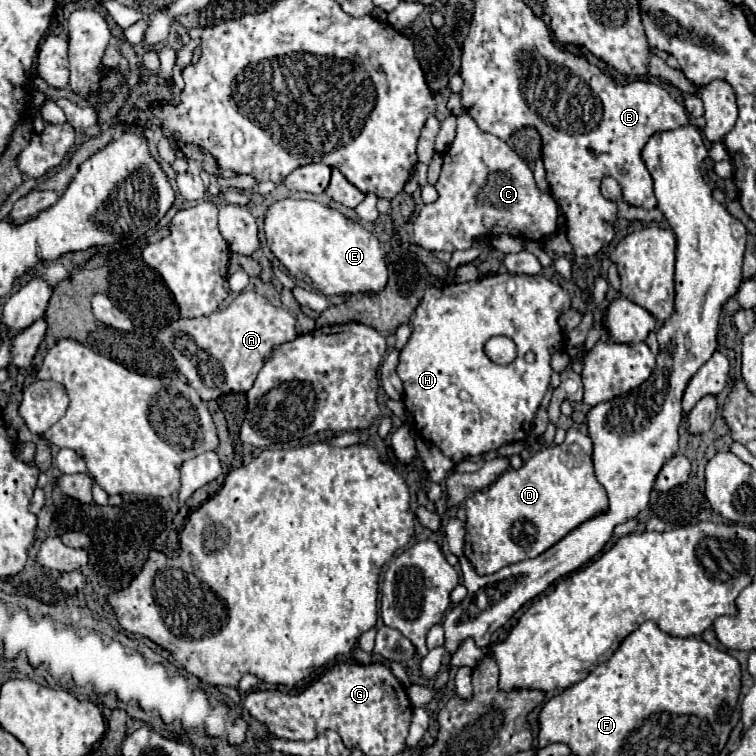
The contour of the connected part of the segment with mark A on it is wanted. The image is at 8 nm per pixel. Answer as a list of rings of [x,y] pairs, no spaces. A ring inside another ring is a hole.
[[[242,292],[238,298],[232,300],[232,304],[224,310],[212,312],[210,316],[202,316],[202,318],[180,318],[172,324],[168,324],[166,328],[156,332],[158,340],[162,340],[162,344],[170,350],[172,358],[178,364],[178,370],[186,376],[188,384],[200,394],[200,398],[204,402],[208,400],[216,400],[222,394],[228,392],[248,392],[258,376],[258,372],[262,370],[264,362],[272,356],[274,348],[296,340],[300,334],[296,330],[296,318],[284,310],[284,308],[276,308],[272,306],[266,298],[258,296],[256,292]]]

